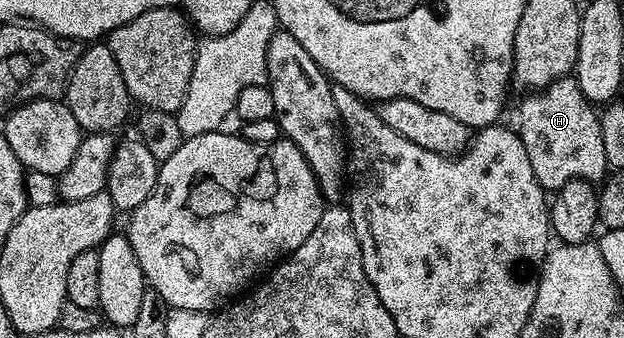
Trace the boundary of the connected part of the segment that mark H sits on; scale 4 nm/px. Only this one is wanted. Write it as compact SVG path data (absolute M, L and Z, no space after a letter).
M573 75L553 80L547 88L526 94L518 108L516 131L528 150L532 174L547 190L563 188L573 180L598 182L607 175L604 137L600 135L600 112L580 90Z

